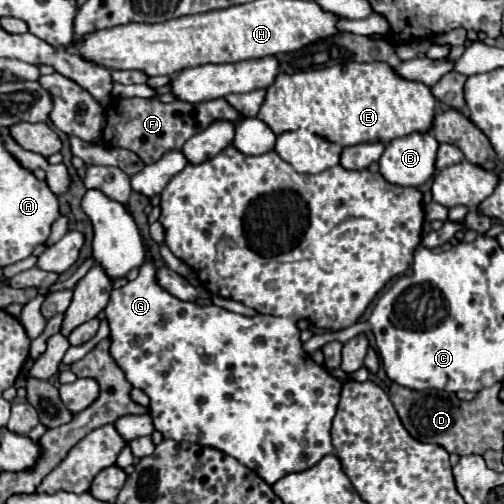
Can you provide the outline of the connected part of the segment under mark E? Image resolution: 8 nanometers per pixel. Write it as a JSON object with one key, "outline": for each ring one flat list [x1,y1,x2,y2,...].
{"outline":[[373,61,373,63,339,63,325,69,313,69,305,73,279,73,277,81,267,89,265,101,257,113,257,119,261,119,275,135,297,131,297,129,309,129,315,135,321,135,333,143,339,143,341,147,357,145,357,143,389,143,391,139,405,137,415,131,427,131,431,129,431,121,435,117,435,97,427,85,421,85,419,81,403,79,395,73,395,69,389,63]]}

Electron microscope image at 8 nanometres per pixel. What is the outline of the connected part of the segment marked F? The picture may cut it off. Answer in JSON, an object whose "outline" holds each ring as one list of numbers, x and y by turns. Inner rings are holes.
{"outline":[[119,97,113,99,113,103,107,107,107,125,103,129,103,141,107,145,123,147,137,153,149,165,161,159,167,151,181,149,189,137,201,133,209,123,217,119,237,121,239,117,241,115,225,99,213,99,201,103,187,103,187,101,161,103,157,97,153,99]]}

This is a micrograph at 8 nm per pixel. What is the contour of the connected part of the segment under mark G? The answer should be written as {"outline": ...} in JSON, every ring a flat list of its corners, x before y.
{"outline":[[145,247,145,263,139,267,139,277,135,281,129,281,127,285,115,289,111,293,109,305,105,307,105,315,109,321,109,329,111,329,111,357,115,359,115,363,121,367,121,371,125,373,127,381,137,387,143,389,149,397,151,397,151,405,149,405,149,413,153,417,155,429,163,433,165,439,175,439,175,441,191,441,191,443,199,443,199,445,209,445,215,449,221,449,223,453,229,453,231,457,235,457,237,461,241,461,243,465,249,465,261,479,265,479,269,485,273,485,277,479,281,479,287,473,295,473,295,471,303,471,313,467,315,463,319,463,321,457,333,453,333,445,331,445,331,419,335,415,337,403,339,403,339,391,341,391,341,381,331,377,321,365,317,365,305,351,299,339,299,327,285,319,285,317,271,317,271,315,255,315,255,317,245,317,245,315,237,315,231,313,227,309,221,309,213,303,207,305,197,305,197,303,187,303,181,301,177,297,173,297,171,293,167,293,159,283,157,283,157,267,153,263,153,255,149,253,149,249]]}

